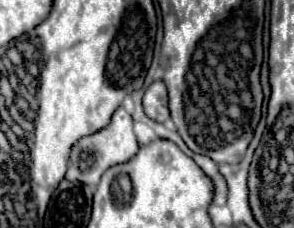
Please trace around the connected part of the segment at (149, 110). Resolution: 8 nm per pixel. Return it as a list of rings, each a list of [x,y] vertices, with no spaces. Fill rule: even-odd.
[[[159,79],[159,81],[153,81],[149,85],[149,89],[145,91],[143,95],[143,109],[147,113],[147,117],[163,123],[169,119],[169,107],[167,107],[167,89],[165,89],[165,83]]]

